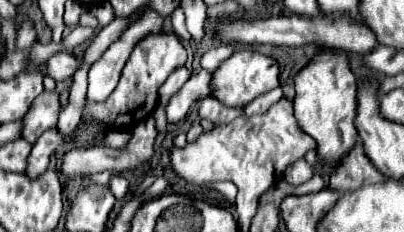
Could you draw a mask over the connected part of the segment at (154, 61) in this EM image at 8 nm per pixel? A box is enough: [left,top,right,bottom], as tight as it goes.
[83,33,187,129]

